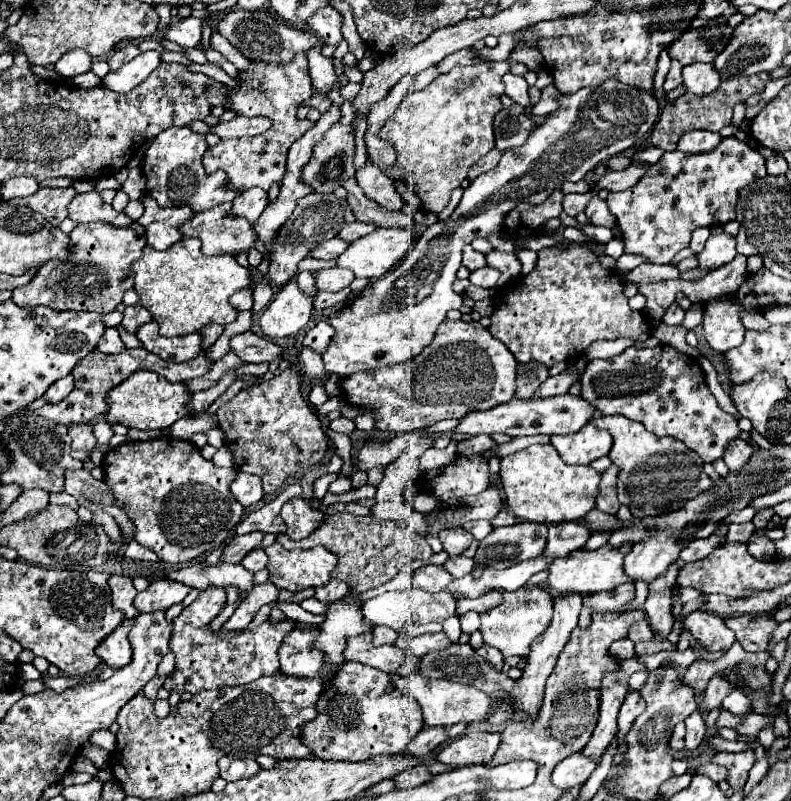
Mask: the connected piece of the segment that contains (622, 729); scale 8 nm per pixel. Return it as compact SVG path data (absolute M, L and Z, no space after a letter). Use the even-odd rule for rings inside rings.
M630 690L624 704L622 704L622 708L620 708L620 714L618 714L618 742L620 742L620 746L618 746L618 754L614 758L614 764L622 762L622 752L626 750L626 744L624 744L626 732L630 730L636 716L640 716L646 710L646 704L638 694L640 694L638 690Z

